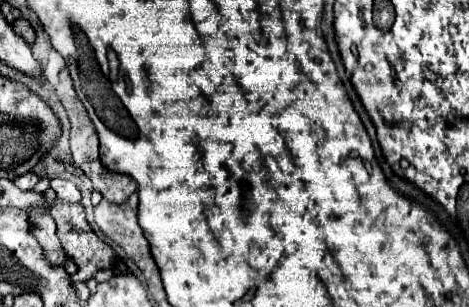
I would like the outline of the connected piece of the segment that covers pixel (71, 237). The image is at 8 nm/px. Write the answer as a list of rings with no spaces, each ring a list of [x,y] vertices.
[[[55,200],[49,214],[53,216],[55,224],[57,224],[57,236],[61,240],[61,246],[63,250],[67,252],[67,256],[77,264],[77,274],[73,274],[73,280],[75,282],[87,282],[91,280],[99,270],[107,270],[111,268],[113,264],[113,250],[103,244],[95,232],[89,228],[87,220],[85,220],[85,210],[81,204],[69,204],[69,202],[61,202],[61,200]]]

